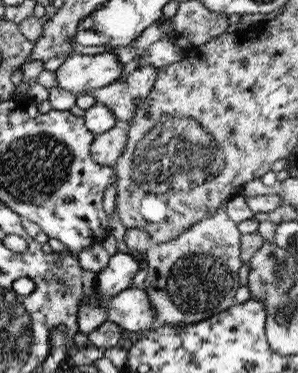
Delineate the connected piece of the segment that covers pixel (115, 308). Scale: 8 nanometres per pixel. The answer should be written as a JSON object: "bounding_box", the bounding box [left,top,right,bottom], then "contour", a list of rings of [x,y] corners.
{"bounding_box":[104,286,154,332],"contour":[[[130,286],[114,297],[104,300],[107,319],[118,324],[122,330],[146,332],[153,327],[154,309],[142,288]]]}

